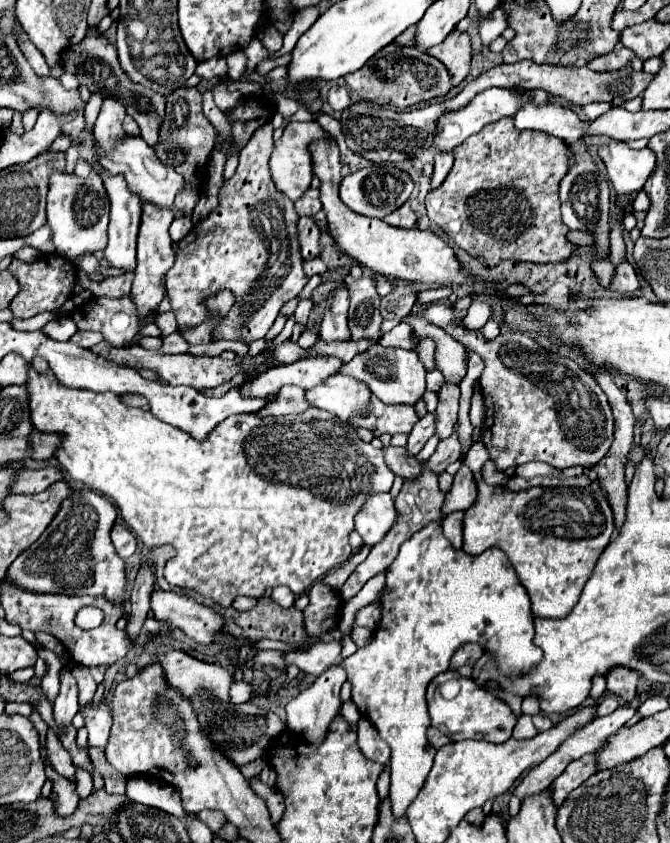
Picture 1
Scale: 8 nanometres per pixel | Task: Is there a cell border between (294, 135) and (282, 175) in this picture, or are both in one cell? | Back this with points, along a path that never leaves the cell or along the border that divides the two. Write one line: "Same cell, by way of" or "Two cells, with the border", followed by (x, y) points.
Same cell, by way of (285, 155)

